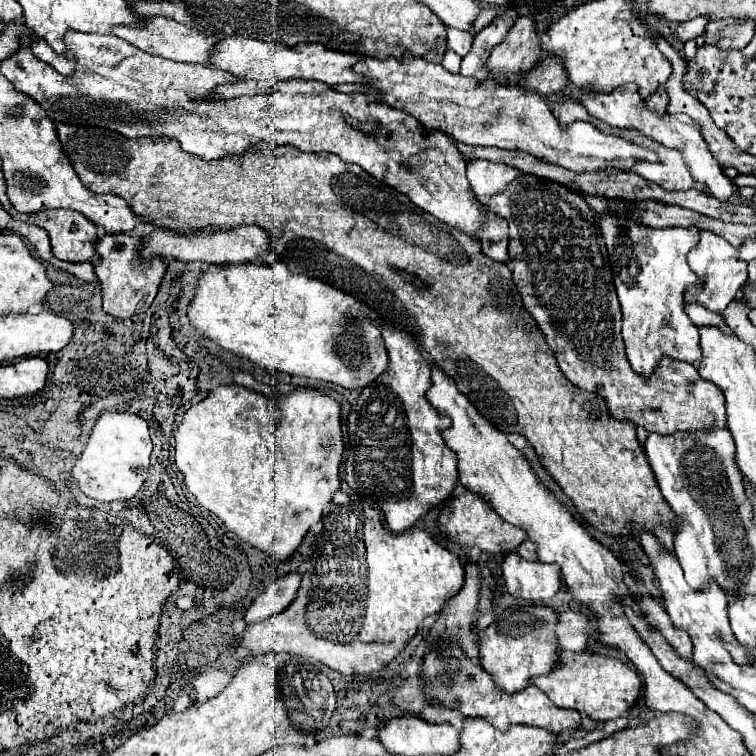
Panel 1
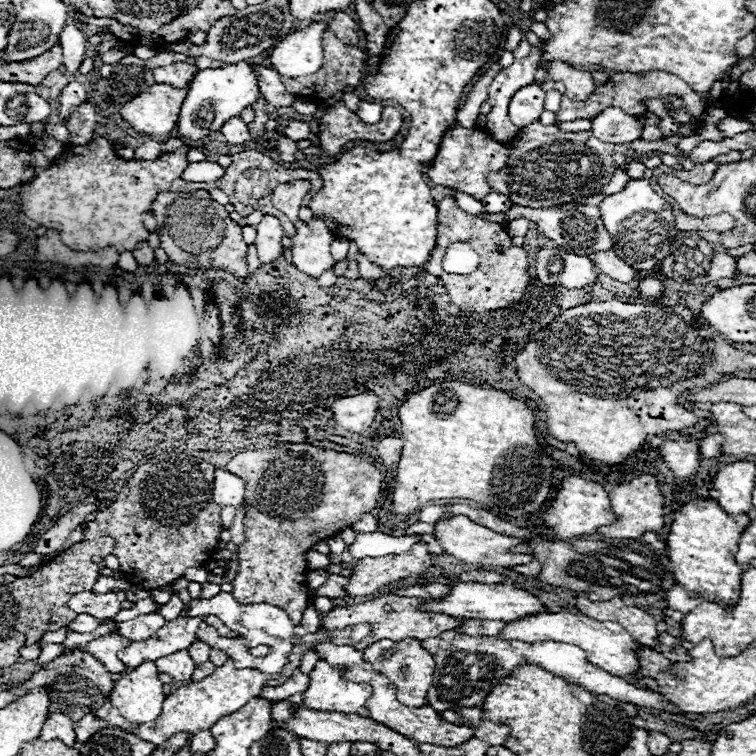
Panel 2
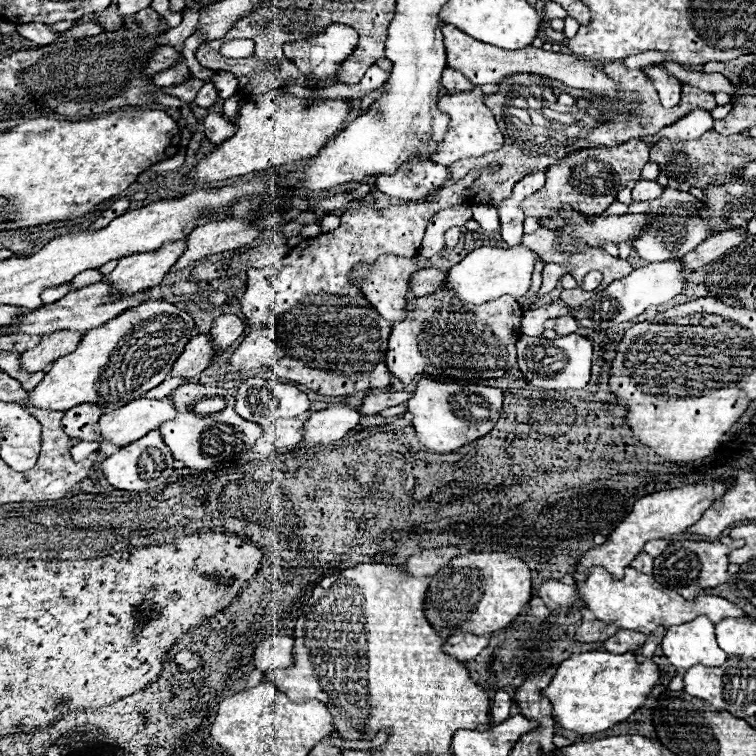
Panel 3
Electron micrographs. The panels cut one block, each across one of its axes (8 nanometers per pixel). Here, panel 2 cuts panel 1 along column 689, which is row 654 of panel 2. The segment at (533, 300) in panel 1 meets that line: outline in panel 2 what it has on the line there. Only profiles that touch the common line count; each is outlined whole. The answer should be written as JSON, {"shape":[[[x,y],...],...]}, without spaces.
{"shape":[[[404,638],[400,642],[392,640],[380,640],[372,646],[368,646],[364,652],[364,660],[370,662],[378,672],[386,674],[392,684],[396,684],[396,698],[408,706],[424,706],[426,704],[426,692],[432,684],[434,674],[434,658],[420,646],[420,640],[416,638]]]}

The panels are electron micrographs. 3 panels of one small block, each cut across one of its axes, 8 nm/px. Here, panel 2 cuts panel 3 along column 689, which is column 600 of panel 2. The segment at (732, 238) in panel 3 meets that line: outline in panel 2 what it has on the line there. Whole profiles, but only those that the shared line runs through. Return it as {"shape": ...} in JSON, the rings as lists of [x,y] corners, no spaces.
{"shape":[[[606,250],[606,252],[596,252],[590,256],[592,262],[596,262],[596,270],[614,278],[614,280],[620,280],[624,284],[632,282],[636,278],[636,270],[632,266],[628,266],[624,260],[620,260],[612,250]]]}

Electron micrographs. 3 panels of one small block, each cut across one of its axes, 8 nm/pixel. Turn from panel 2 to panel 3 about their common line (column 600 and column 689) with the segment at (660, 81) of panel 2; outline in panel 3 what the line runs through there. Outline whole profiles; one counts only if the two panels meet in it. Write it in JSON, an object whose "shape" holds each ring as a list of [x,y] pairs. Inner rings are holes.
{"shape":[[[610,62],[606,66],[602,64],[600,68],[618,84],[620,90],[618,98],[606,98],[590,94],[586,90],[568,88],[562,82],[550,82],[548,78],[540,78],[536,74],[516,74],[514,78],[504,78],[504,82],[498,82],[498,92],[488,94],[484,98],[484,104],[496,116],[496,122],[506,138],[504,146],[498,152],[466,158],[448,166],[448,172],[452,174],[452,184],[456,184],[472,168],[480,170],[492,162],[500,164],[498,172],[494,174],[482,172],[480,178],[476,178],[476,182],[468,186],[468,190],[464,192],[466,204],[498,206],[502,200],[512,196],[512,188],[518,180],[522,180],[528,174],[546,170],[552,162],[558,162],[560,158],[568,156],[574,150],[616,146],[630,138],[654,136],[658,130],[674,124],[694,108],[712,110],[716,106],[714,94],[706,94],[698,88],[684,86],[678,106],[662,108],[654,86],[646,80],[642,70],[626,70],[620,62]],[[560,94],[570,94],[574,102],[558,102]],[[638,104],[640,104],[640,114],[636,112]]]}

